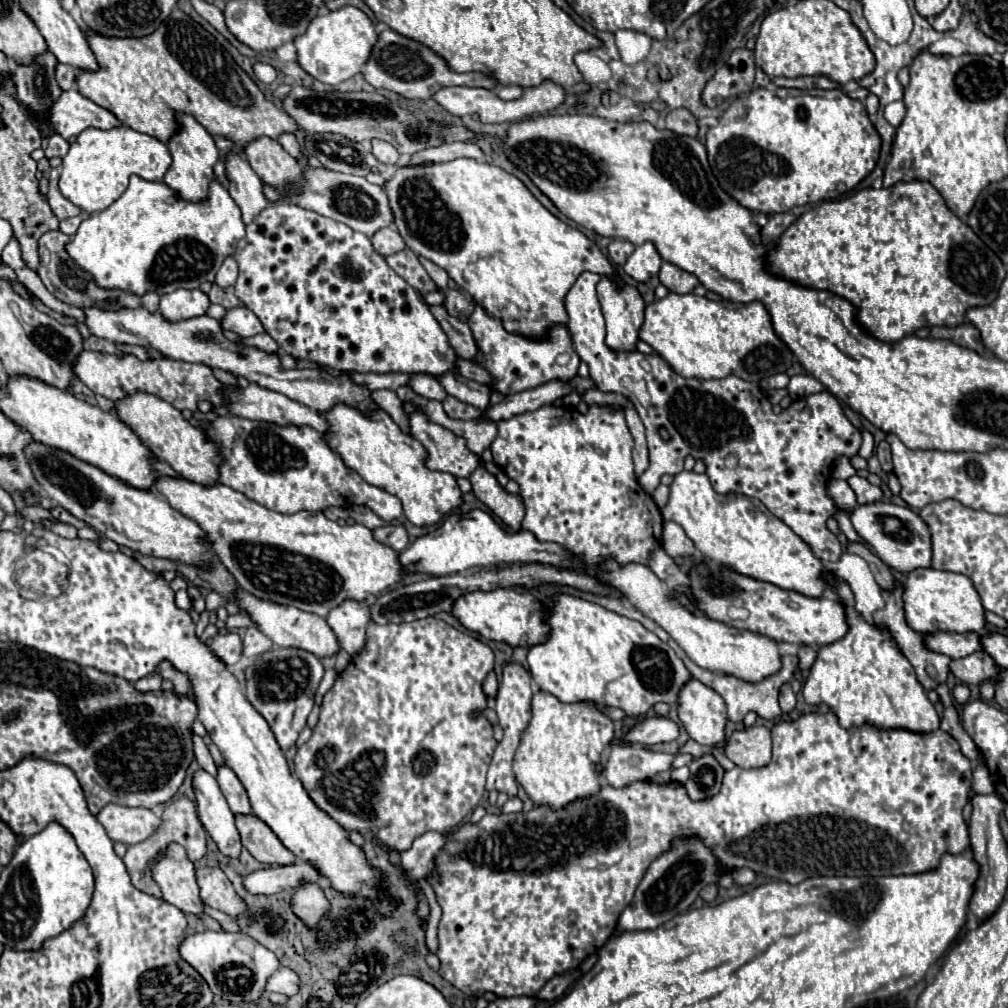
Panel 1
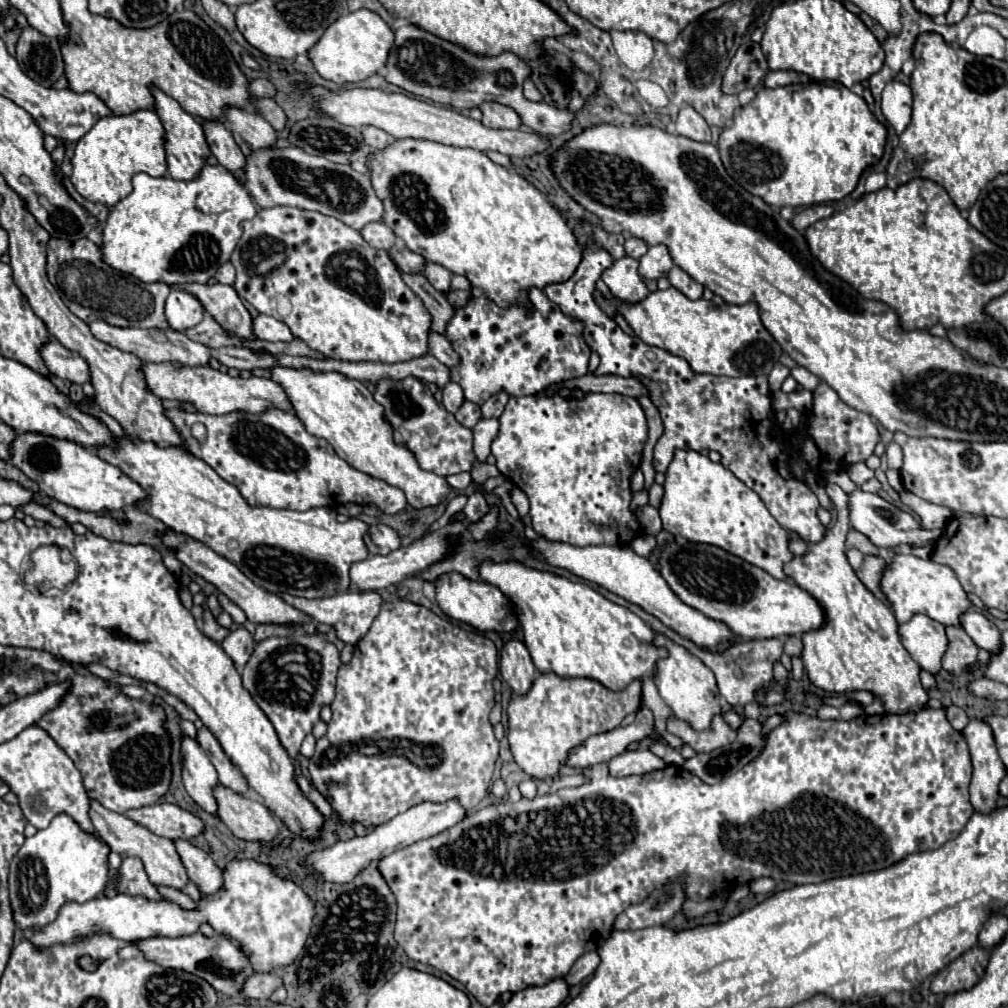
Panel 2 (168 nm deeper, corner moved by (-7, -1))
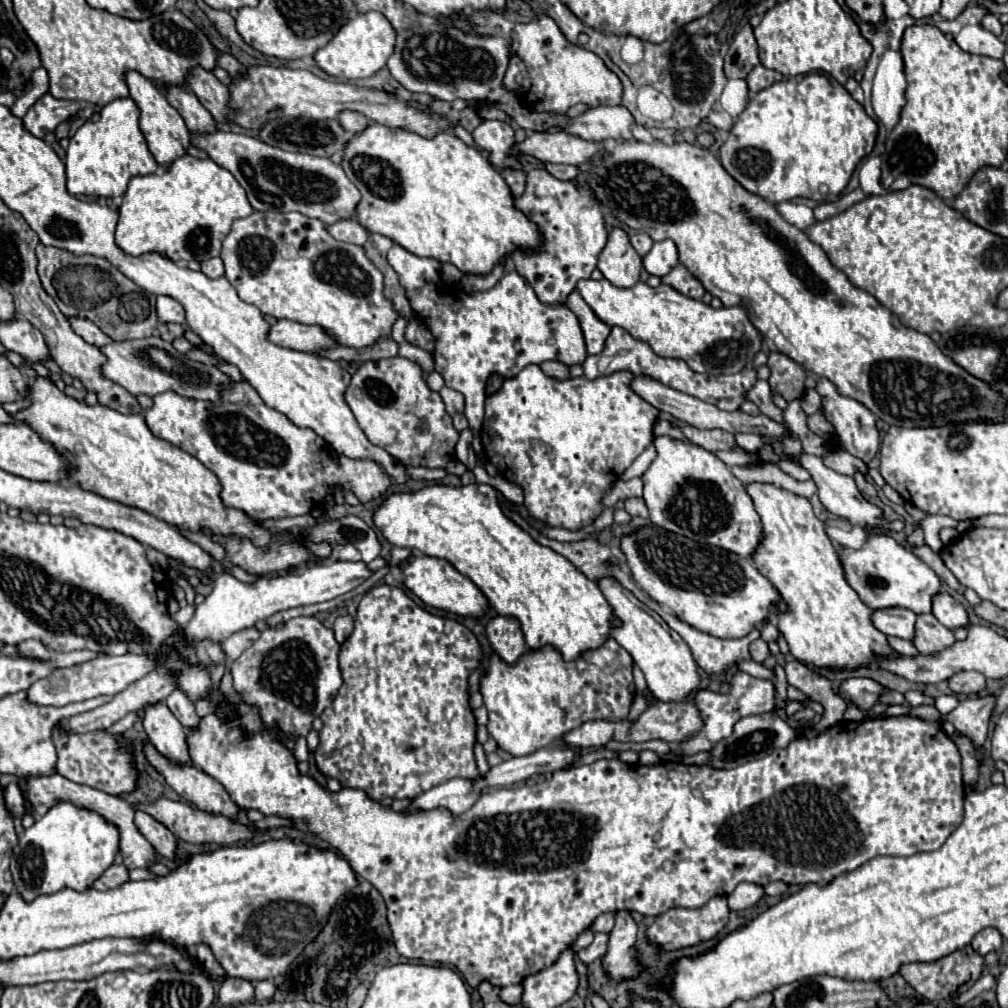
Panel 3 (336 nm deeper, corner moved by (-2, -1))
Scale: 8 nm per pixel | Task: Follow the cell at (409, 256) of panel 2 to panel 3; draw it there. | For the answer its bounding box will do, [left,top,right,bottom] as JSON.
[388,243,588,435]

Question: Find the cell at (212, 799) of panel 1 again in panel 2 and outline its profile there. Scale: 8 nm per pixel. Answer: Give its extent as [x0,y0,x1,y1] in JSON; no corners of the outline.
[181,733,219,815]

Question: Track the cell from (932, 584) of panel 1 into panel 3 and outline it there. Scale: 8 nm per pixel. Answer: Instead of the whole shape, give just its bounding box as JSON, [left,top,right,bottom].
[842,533,942,613]

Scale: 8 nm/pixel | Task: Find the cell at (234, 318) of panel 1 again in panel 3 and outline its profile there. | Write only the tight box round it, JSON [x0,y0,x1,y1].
[268,319,336,353]

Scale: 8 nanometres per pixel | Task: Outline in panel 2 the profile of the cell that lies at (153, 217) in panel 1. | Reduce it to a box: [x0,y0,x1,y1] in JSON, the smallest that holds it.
[103,165,257,285]

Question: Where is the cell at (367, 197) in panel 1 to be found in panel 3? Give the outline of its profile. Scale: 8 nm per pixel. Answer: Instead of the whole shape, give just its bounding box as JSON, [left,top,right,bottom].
[192,131,362,225]

